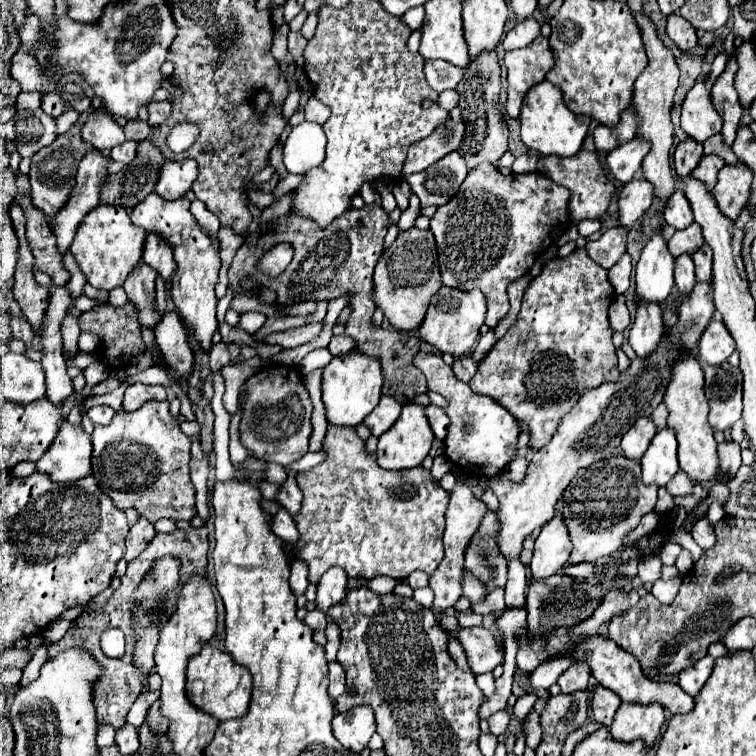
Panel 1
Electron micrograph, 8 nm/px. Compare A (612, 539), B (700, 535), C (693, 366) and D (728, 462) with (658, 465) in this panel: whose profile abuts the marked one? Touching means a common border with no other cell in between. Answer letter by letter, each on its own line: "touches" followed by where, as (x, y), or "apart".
A: touches (641, 477)
B: apart
C: touches (677, 444)
D: apart

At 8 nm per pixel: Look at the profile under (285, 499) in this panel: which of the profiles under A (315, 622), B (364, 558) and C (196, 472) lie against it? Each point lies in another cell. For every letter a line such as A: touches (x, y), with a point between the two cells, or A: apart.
A: apart
B: touches (302, 495)
C: apart

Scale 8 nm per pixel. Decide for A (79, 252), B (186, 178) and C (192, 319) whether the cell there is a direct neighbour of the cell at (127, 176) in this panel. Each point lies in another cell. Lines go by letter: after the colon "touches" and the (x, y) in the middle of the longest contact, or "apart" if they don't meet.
A: touches (115, 206)
B: touches (158, 174)
C: touches (142, 200)

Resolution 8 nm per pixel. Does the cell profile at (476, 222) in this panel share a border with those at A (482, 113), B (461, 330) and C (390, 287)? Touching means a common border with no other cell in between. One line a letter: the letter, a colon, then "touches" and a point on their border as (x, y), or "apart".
A: touches (482, 163)
B: touches (470, 290)
C: touches (437, 256)

